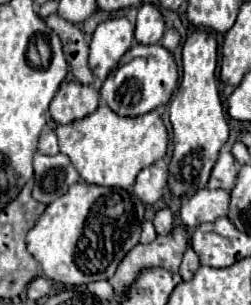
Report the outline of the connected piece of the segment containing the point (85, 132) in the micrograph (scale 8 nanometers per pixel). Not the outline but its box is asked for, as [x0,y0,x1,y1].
[56,103,168,187]

